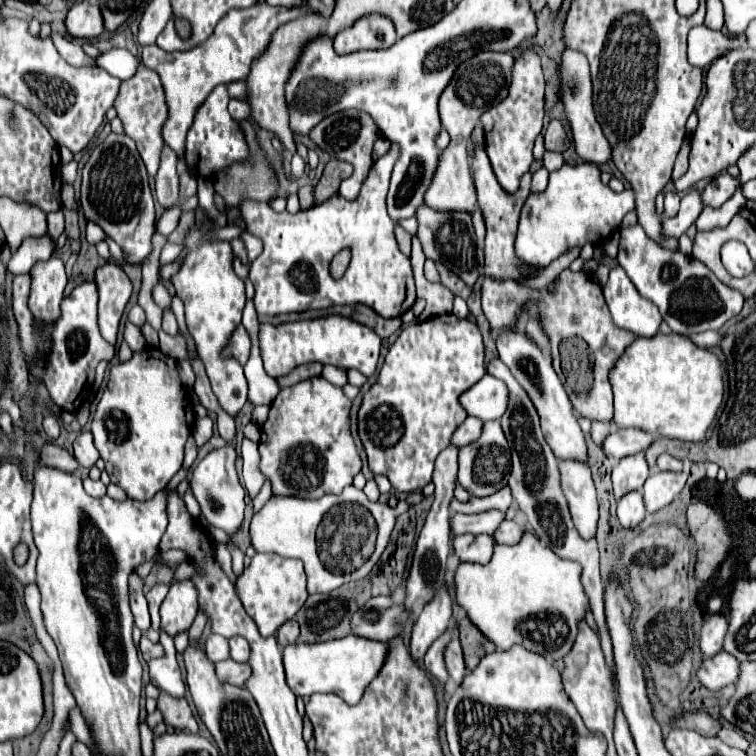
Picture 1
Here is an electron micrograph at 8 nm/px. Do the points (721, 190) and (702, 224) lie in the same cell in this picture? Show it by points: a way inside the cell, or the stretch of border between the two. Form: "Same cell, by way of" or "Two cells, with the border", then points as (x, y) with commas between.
Two cells, with the border (705, 206), (709, 206), (709, 208), (721, 207), (741, 188)

